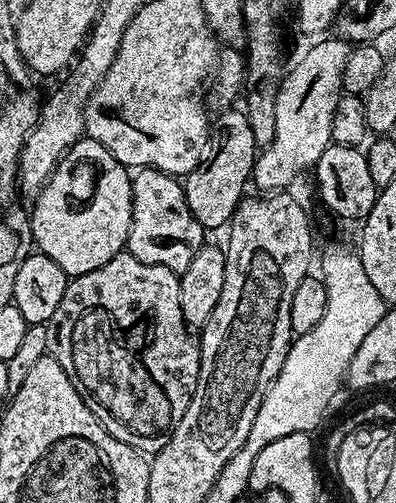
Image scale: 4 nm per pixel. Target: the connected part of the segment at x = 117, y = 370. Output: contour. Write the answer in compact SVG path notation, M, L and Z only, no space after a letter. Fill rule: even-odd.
M125 250L110 258L106 266L71 277L58 310L54 310L47 323L48 352L66 370L82 402L86 402L94 418L115 440L126 442L141 454L155 454L166 446L170 434L182 422L198 382L200 341L182 318L179 289L177 273L166 266L138 262Z

